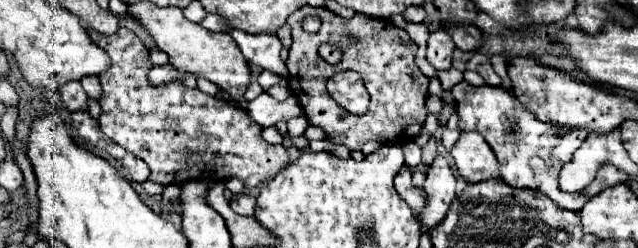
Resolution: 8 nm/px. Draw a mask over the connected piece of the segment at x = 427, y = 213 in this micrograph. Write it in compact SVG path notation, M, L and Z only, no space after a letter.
M436 156L434 164L428 170L428 178L422 186L426 192L426 208L418 216L420 232L430 232L444 220L450 204L456 198L454 186L456 186L454 170L442 156Z

